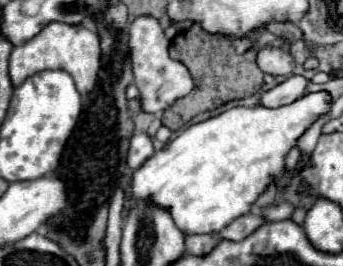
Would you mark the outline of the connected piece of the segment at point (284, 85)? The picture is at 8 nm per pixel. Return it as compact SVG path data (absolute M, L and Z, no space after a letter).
M290 75L286 81L278 83L274 89L262 93L260 105L266 105L266 107L288 105L288 103L300 99L306 93L306 85L308 83L310 81L304 75Z

